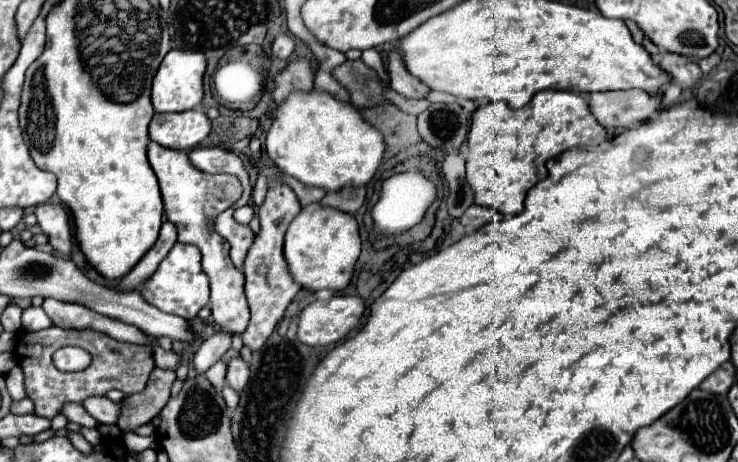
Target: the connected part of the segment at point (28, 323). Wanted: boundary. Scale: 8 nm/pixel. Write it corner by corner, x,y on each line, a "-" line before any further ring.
28,307
22,313
22,331
26,333
34,333
34,331
42,331
48,329
52,325
52,321
48,319
48,315
44,313
42,307

